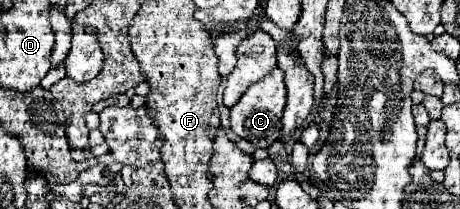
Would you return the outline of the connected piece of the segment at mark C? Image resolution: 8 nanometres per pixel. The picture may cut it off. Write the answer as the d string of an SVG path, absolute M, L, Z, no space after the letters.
M275 68L263 80L253 84L247 94L231 108L231 130L243 138L253 142L257 148L271 148L281 138L281 114L285 108L285 82L283 70Z

